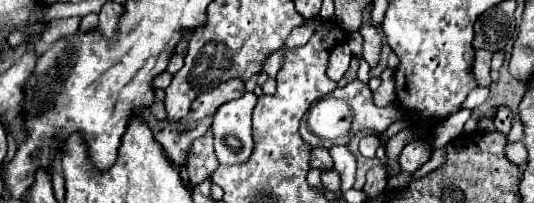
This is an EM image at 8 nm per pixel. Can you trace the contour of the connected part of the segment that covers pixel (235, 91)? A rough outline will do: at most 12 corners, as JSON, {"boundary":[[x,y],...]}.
{"boundary":[[234,78],[200,94],[154,138],[176,162],[206,134],[214,112],[244,94]]}

